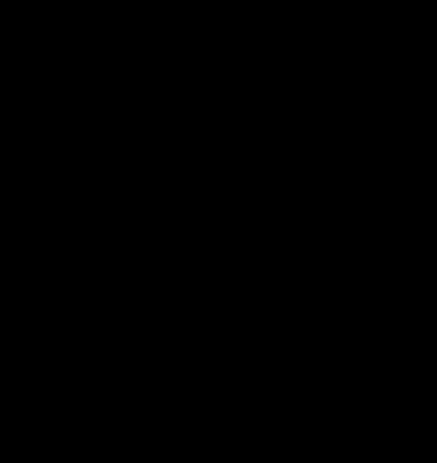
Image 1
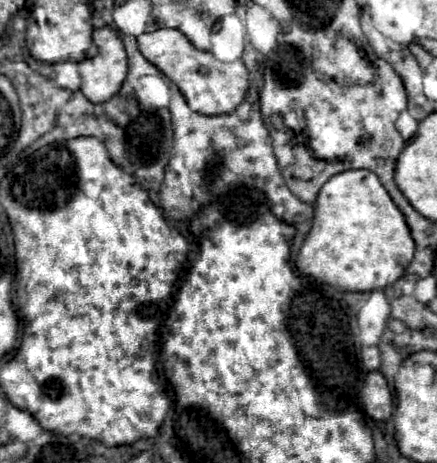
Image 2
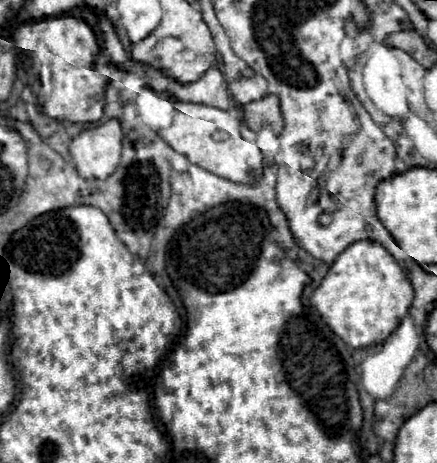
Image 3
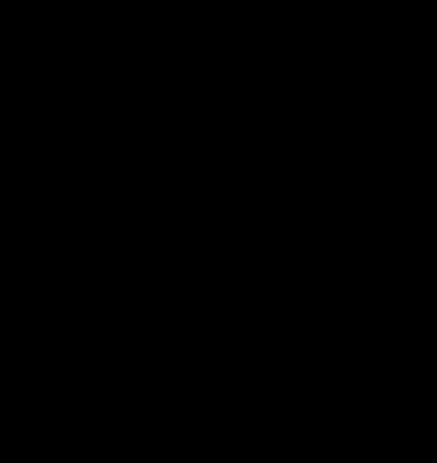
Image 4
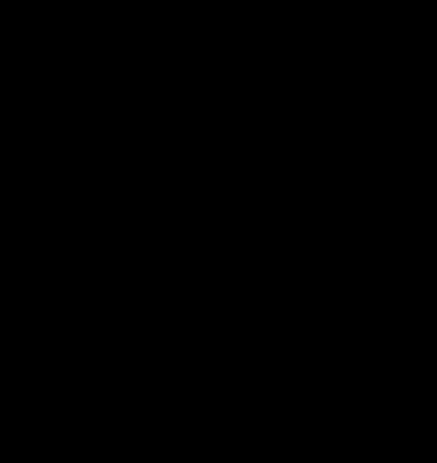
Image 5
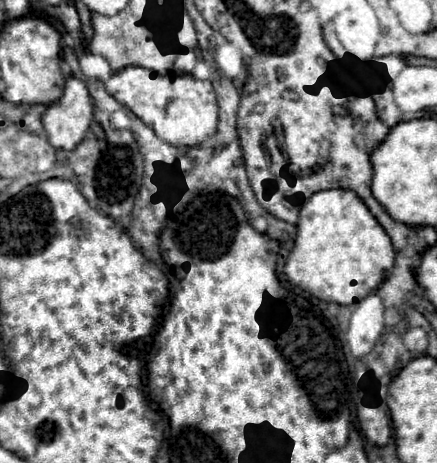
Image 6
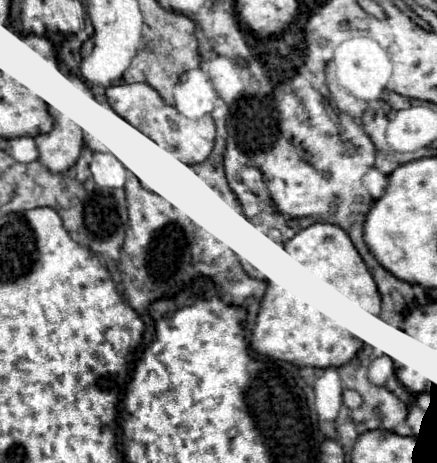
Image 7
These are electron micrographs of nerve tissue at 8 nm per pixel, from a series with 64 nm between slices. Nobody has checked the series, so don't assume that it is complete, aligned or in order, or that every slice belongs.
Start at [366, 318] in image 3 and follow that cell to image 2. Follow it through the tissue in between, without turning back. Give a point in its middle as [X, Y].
[358, 241]

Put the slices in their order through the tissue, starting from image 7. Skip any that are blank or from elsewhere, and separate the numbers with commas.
7, 2, 6, 3

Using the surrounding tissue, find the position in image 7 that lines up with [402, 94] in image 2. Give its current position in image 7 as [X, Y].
[371, 147]

